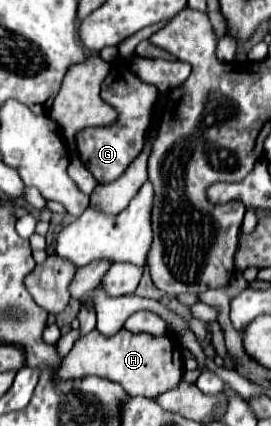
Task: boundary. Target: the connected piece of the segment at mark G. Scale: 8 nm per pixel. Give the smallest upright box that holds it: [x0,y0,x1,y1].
[76,60,158,184]

